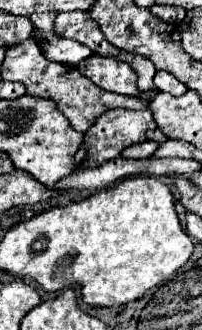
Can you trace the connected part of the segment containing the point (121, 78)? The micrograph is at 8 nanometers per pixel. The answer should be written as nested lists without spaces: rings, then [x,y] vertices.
[[[92,54],[92,56],[88,56],[78,66],[78,70],[86,78],[90,78],[96,86],[100,86],[102,90],[116,92],[116,94],[126,94],[126,96],[136,96],[136,98],[144,98],[146,102],[152,102],[152,98],[156,96],[156,90],[150,90],[146,94],[138,90],[134,72],[122,60],[102,58],[102,56]]]

